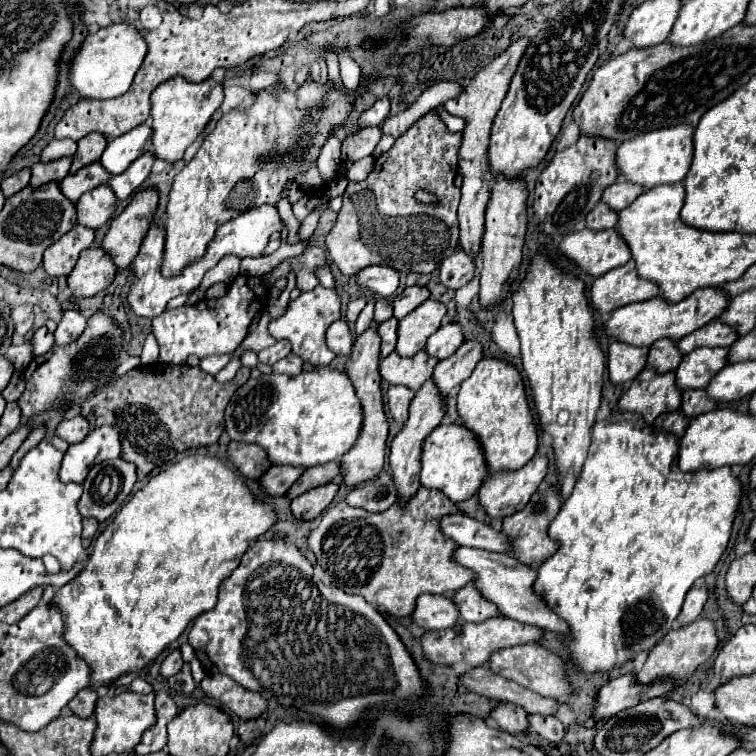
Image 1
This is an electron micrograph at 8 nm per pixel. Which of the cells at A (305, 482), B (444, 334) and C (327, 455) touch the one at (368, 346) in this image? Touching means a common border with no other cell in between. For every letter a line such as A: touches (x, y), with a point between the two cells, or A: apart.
A: touches (340, 469)
B: apart
C: touches (361, 412)

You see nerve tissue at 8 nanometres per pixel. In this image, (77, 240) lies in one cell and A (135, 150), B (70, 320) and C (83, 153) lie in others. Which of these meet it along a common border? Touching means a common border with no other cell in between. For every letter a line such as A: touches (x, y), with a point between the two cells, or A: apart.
A: apart
B: apart
C: apart

